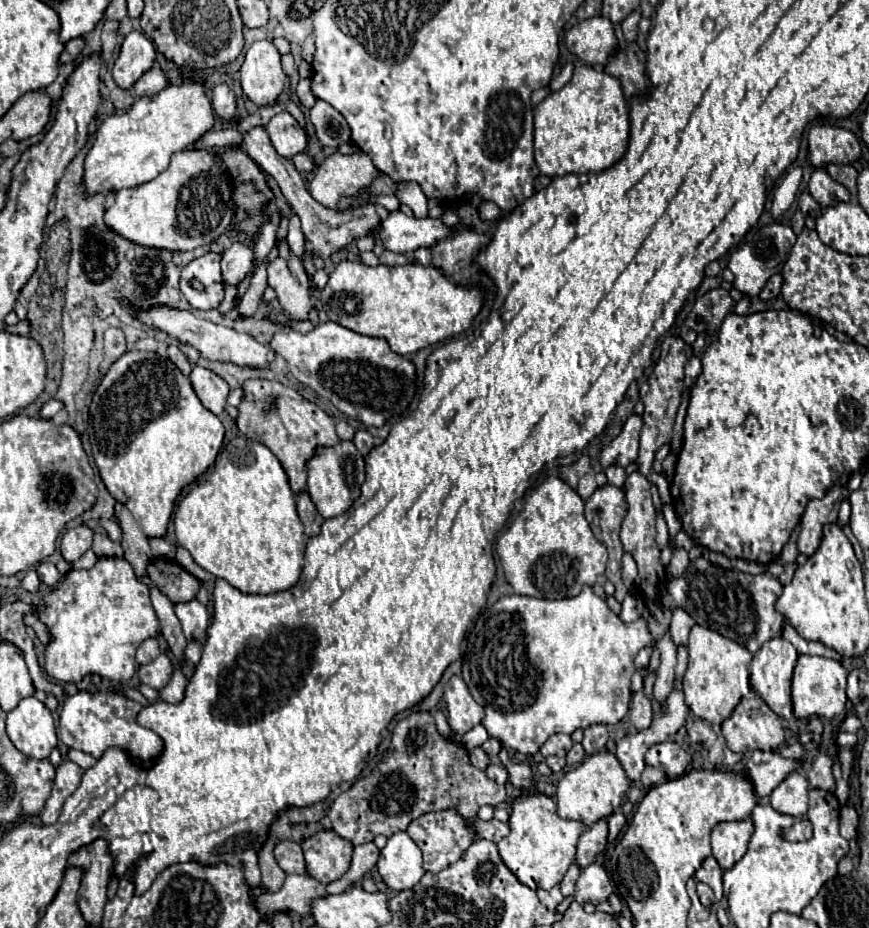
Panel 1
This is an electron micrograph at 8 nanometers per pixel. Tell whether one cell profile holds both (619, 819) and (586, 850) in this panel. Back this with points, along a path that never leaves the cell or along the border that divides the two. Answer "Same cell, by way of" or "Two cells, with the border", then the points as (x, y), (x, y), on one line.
Two cells, with the border (606, 818), (609, 828), (609, 834), (607, 839), (610, 844)

